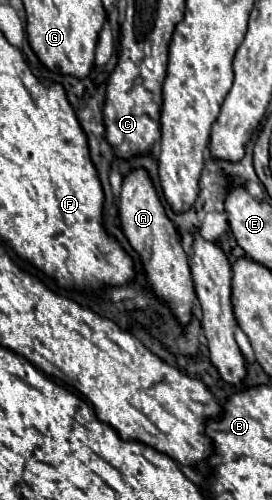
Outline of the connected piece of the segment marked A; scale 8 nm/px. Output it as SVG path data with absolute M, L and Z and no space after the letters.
M144 168L130 170L122 180L120 190L120 206L118 206L122 230L126 232L126 238L130 240L130 246L140 254L148 282L158 298L170 304L174 314L180 318L180 322L188 322L192 314L192 304L196 300L194 296L194 282L190 276L188 256L180 246L180 236L172 224L172 220L166 216L166 210L156 194L156 188Z

